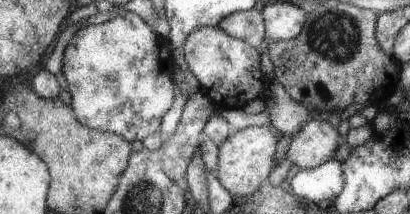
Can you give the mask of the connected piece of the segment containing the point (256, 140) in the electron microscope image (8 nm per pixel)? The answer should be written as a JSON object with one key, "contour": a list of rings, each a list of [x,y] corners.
{"contour":[[[273,124],[246,127],[218,148],[218,180],[234,198],[246,198],[266,184],[276,166],[276,144],[280,142],[280,133]]]}

